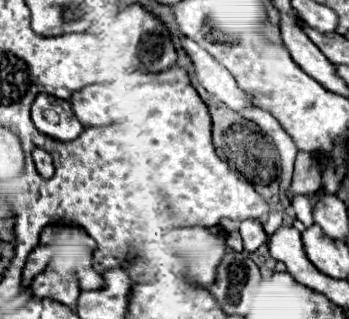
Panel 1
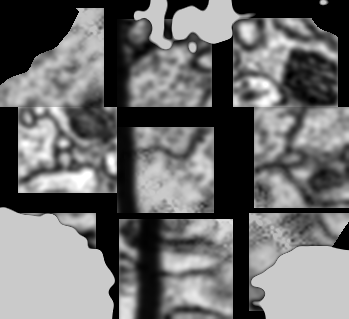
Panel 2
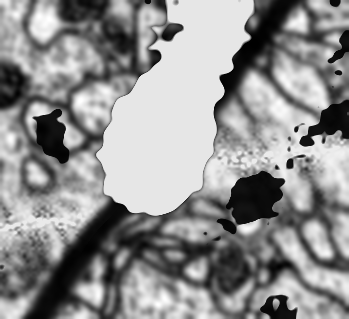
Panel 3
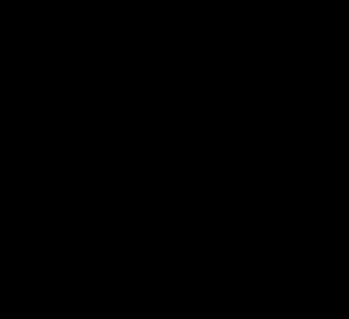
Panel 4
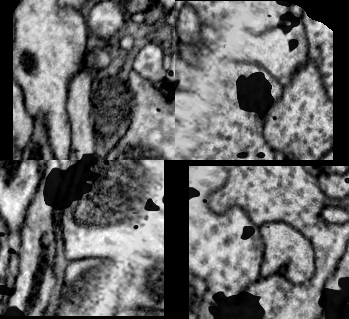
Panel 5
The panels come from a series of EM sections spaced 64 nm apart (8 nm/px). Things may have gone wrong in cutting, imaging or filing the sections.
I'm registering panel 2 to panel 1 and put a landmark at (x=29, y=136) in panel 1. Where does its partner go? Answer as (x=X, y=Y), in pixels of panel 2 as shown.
(x=248, y=65)

